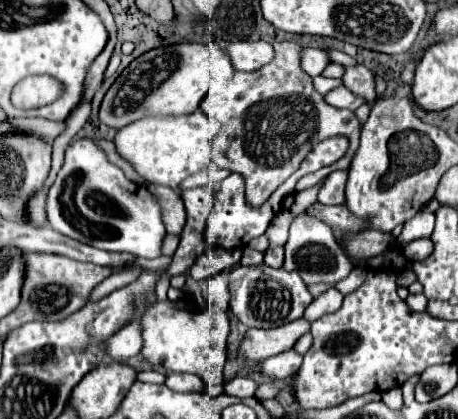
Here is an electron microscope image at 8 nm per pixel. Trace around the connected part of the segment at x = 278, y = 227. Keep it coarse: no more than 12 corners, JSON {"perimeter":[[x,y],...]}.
{"perimeter":[[283,210],[269,226],[271,246],[285,244],[287,226],[293,220],[289,210]]}

